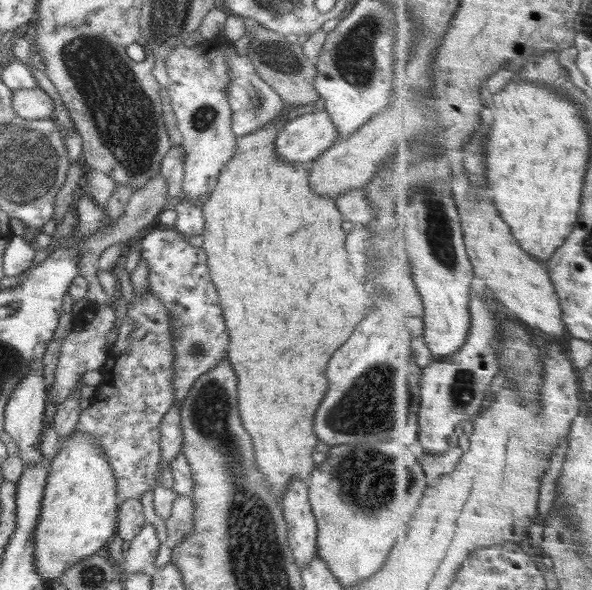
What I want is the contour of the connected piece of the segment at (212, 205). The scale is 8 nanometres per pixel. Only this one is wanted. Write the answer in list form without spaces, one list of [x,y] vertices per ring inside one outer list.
[[[284,111],[283,116],[278,116],[278,120],[270,126],[264,126],[252,134],[238,137],[236,142],[236,154],[227,162],[227,166],[222,168],[217,181],[217,186],[212,194],[203,199],[199,205],[203,210],[205,220],[204,230],[201,234],[204,238],[202,249],[207,255],[207,265],[209,268],[210,278],[221,298],[221,307],[223,317],[226,320],[226,328],[230,334],[230,344],[227,346],[227,358],[232,365],[238,381],[238,410],[241,418],[242,426],[252,436],[254,442],[254,454],[256,454],[256,462],[258,468],[262,470],[262,474],[266,476],[266,480],[272,486],[272,492],[277,500],[281,500],[284,491],[287,489],[292,479],[302,479],[306,482],[311,470],[315,467],[312,461],[312,452],[320,441],[315,430],[312,430],[312,416],[318,408],[318,402],[324,398],[324,392],[328,390],[328,380],[324,376],[326,364],[330,360],[330,356],[350,338],[352,330],[356,328],[358,322],[362,322],[366,318],[369,310],[375,306],[371,294],[371,287],[366,283],[364,278],[356,278],[349,261],[349,253],[345,250],[345,240],[347,233],[342,230],[341,212],[335,205],[335,201],[331,197],[317,195],[310,190],[310,182],[308,182],[308,171],[302,166],[294,166],[288,164],[276,156],[274,152],[274,141],[280,128],[288,122],[292,115],[291,111]]]

